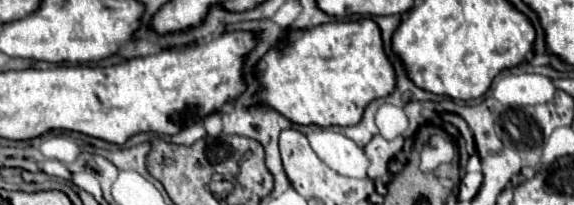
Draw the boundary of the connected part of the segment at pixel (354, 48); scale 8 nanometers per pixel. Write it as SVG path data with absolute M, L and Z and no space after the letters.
M373 19L359 21L335 21L307 29L301 39L291 43L287 49L271 49L257 67L261 79L261 103L277 109L281 115L299 125L357 125L363 117L365 107L379 97L387 97L395 91L397 75L391 61L385 55L381 29Z

